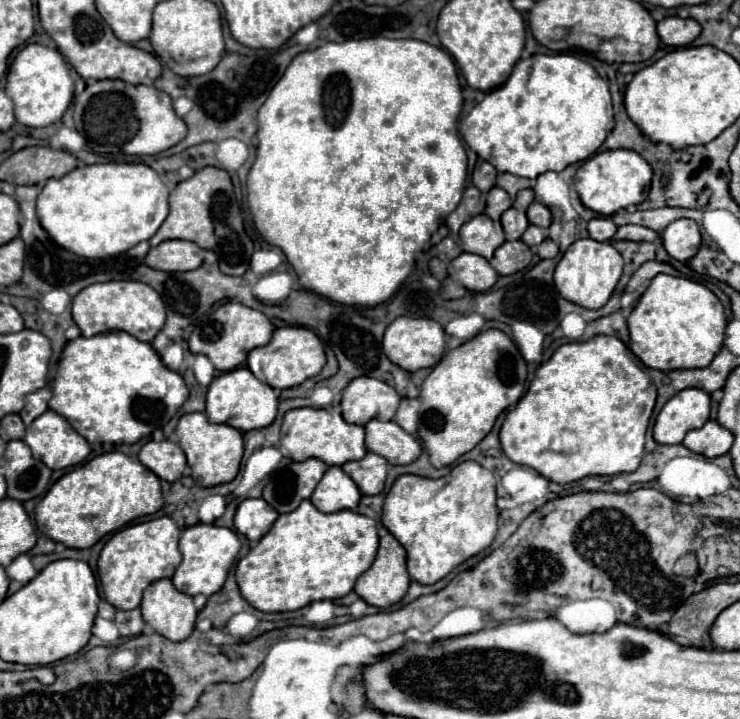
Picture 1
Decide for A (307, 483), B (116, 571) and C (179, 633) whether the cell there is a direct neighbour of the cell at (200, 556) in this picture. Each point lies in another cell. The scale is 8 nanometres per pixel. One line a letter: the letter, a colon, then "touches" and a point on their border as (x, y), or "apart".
A: apart
B: touches (180, 553)
C: touches (178, 589)

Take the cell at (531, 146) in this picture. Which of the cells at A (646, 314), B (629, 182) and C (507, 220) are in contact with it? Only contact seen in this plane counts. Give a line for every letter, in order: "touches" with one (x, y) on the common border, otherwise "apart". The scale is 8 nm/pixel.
A: apart
B: touches (589, 157)
C: apart

